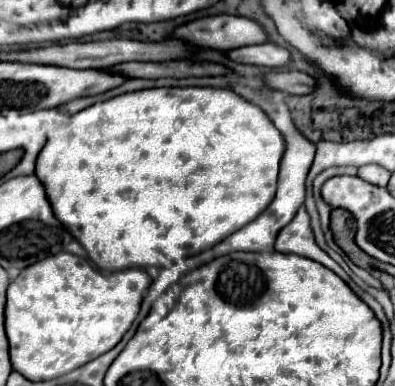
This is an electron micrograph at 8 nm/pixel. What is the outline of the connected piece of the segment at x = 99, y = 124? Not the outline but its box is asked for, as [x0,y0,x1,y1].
[35,87,283,271]

